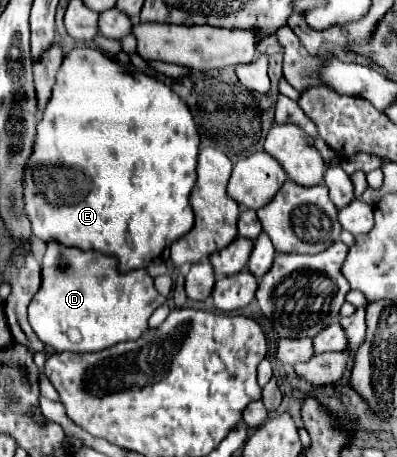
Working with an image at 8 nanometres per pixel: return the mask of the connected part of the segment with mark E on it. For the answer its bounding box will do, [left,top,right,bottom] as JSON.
[24,47,198,273]

